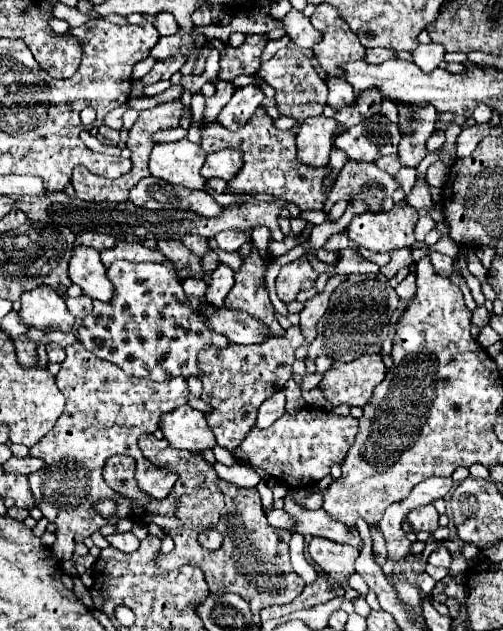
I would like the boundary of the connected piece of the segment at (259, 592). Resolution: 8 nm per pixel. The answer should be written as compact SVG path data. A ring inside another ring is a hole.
M143 435L143 437L139 439L139 447L141 447L143 455L145 455L151 463L159 465L161 469L169 469L169 471L173 471L173 473L179 473L179 481L177 481L175 487L171 489L169 497L165 497L165 499L161 499L161 501L159 501L159 499L155 501L155 499L151 499L149 495L145 495L145 493L141 493L141 491L131 491L129 485L119 485L119 473L117 473L119 467L117 467L117 463L115 463L115 459L119 459L119 457L111 457L111 459L105 463L107 471L111 471L111 475L107 477L107 481L109 481L107 485L113 487L117 493L129 497L129 499L135 503L133 515L131 515L135 523L141 523L141 521L143 521L143 523L157 523L159 527L167 529L167 531L171 533L171 537L177 541L177 545L175 545L177 551L173 549L173 551L169 553L169 557L161 557L163 561L157 561L157 567L161 567L161 569L179 569L181 565L199 567L199 569L205 573L209 591L211 591L213 595L237 593L237 595L241 595L241 597L249 603L249 607L251 607L253 613L259 613L263 607L269 607L269 605L291 603L291 601L303 591L305 581L293 571L293 567L291 567L291 563L289 563L289 539L291 539L291 535L289 535L289 531L271 527L271 525L267 523L267 515L265 515L265 511L263 511L263 507L261 507L261 497L259 497L257 489L243 489L243 487L237 487L237 485L233 485L233 483L221 481L221 479L215 475L213 467L201 457L201 453L171 451L173 455L167 455L167 453L169 453L169 451L167 451L167 449L169 449L167 439L155 439L153 435ZM207 529L217 529L217 531L223 535L223 545L221 545L221 549L209 551L209 549L203 549L203 547L199 545L197 537L199 537L203 531L207 531ZM179 551L183 551L183 557L175 557L175 553L179 553Z

